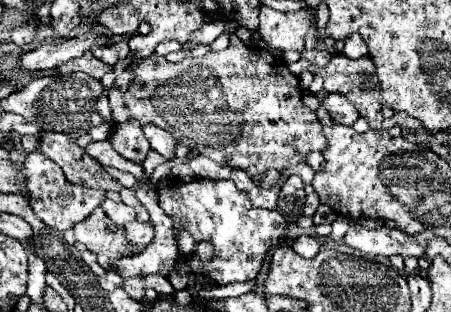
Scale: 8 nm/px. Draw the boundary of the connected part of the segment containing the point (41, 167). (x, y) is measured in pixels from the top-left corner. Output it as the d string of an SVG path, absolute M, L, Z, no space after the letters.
M30 152L26 156L22 174L24 174L24 180L26 180L26 194L28 194L28 200L30 200L30 206L32 206L34 214L46 226L50 226L54 230L60 230L60 232L64 232L64 230L72 228L76 222L82 222L84 218L88 218L94 212L94 208L98 208L106 200L104 192L100 192L100 190L70 184L64 178L62 168L56 166L46 156L42 156L40 152Z

